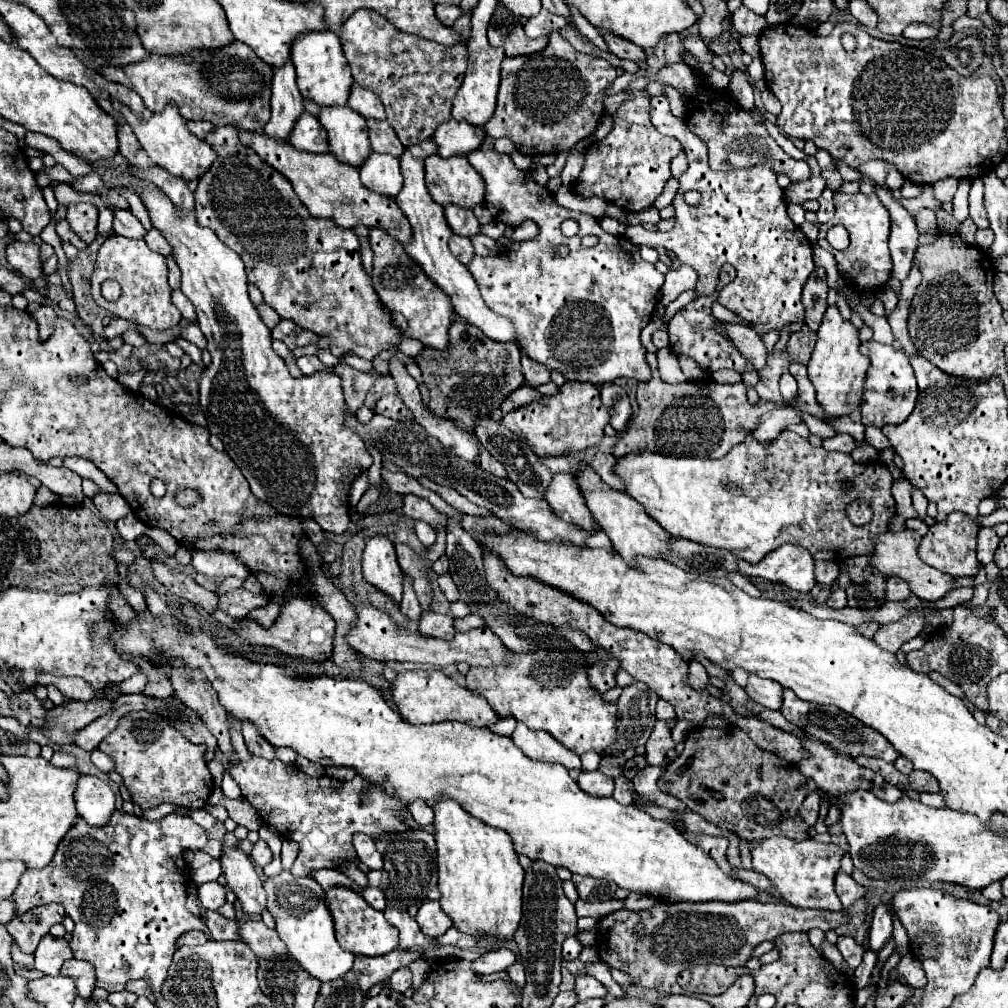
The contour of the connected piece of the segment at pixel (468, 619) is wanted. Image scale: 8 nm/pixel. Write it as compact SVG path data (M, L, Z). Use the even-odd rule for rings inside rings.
M468 615L462 620L464 620L465 624L458 624L456 626L457 632L468 632L475 628L486 627L484 620L476 615Z

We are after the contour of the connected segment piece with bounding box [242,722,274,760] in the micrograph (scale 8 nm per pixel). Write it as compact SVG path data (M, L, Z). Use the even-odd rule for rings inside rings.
M242 722L242 736L246 740L246 746L252 754L262 756L262 758L274 758L274 746L270 742L264 740L264 736L260 734L258 728L254 728L254 724Z

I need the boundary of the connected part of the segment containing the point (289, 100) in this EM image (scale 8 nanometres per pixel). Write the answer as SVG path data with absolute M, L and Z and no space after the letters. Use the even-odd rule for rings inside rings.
M286 60L280 68L274 68L272 78L272 118L264 126L264 132L286 140L290 134L290 128L294 126L294 120L298 118L298 112L302 112L302 94L296 86L296 72L294 64Z

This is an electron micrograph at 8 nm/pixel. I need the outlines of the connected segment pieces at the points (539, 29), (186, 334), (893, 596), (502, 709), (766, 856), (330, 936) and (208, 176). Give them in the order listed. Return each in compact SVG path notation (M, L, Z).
M540 10L538 16L534 16L534 18L530 18L530 20L526 22L524 32L526 32L526 36L530 36L530 38L538 38L538 36L548 36L550 32L554 32L554 30L566 26L566 24L568 24L568 20L566 20L564 16L552 14L552 12L548 12L548 10Z
M194 322L186 324L186 326L180 330L180 336L182 336L182 338L186 338L188 342L196 344L200 350L204 350L204 348L206 348L206 336L202 334L202 330L200 330Z
M890 576L886 582L886 600L896 600L896 602L904 602L912 596L910 584L906 584L906 580L900 580L898 576Z
M534 650L534 652L510 652L510 664L498 666L474 666L466 674L466 686L484 696L498 716L514 716L532 730L546 730L568 750L584 754L594 750L606 754L616 744L616 720L618 706L606 702L604 696L590 686L588 680L588 654L580 650Z
M768 838L752 848L752 868L764 874L780 896L798 908L824 908L842 910L842 902L834 892L834 876L840 870L840 858L844 850L836 844L822 844L812 838L804 842L792 842L790 838Z
M282 870L278 876L264 880L268 892L268 912L276 920L276 932L288 946L288 952L302 964L302 968L320 982L330 982L352 968L354 954L338 946L334 938L334 922L322 900L322 888L312 878L296 878L290 870Z
M214 128L206 136L206 142L218 152L218 158L200 178L194 194L198 224L214 230L228 248L240 254L242 262L246 264L248 282L260 288L264 302L268 302L280 314L280 318L292 320L316 334L332 336L330 352L338 358L356 354L364 360L374 360L374 356L386 350L386 344L392 342L394 328L390 314L380 306L370 276L362 268L360 242L354 232L338 228L334 220L310 216L306 206L298 200L292 184L280 172L262 162L254 150L244 146L238 140L236 128Z

